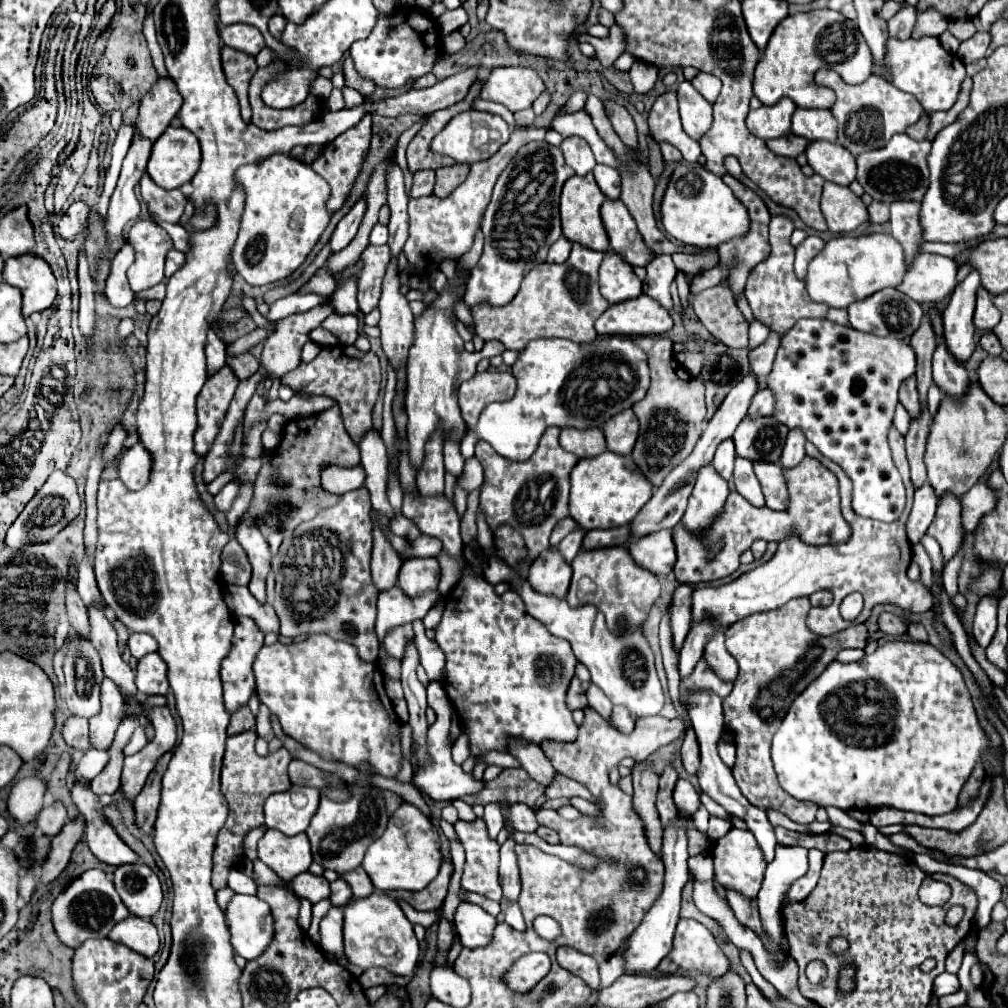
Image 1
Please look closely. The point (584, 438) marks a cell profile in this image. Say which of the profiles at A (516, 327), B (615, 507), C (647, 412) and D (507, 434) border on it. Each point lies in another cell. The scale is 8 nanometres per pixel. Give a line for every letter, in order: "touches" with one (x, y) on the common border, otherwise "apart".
A: apart
B: touches (593, 456)
C: apart
D: touches (582, 428)

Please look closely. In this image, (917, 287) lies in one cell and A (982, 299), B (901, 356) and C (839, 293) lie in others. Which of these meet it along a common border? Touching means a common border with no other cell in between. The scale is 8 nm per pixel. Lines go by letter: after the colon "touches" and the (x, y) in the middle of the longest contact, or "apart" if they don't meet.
A: apart
B: apart
C: touches (903, 276)

